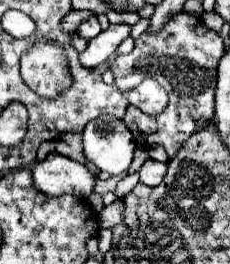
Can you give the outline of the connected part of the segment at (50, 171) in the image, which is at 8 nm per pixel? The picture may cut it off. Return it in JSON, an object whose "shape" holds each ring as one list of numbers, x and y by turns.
{"shape":[[50,152,42,162,36,162,32,178,36,190,46,196,74,194,78,198,88,198,96,180,84,164,58,152]]}

